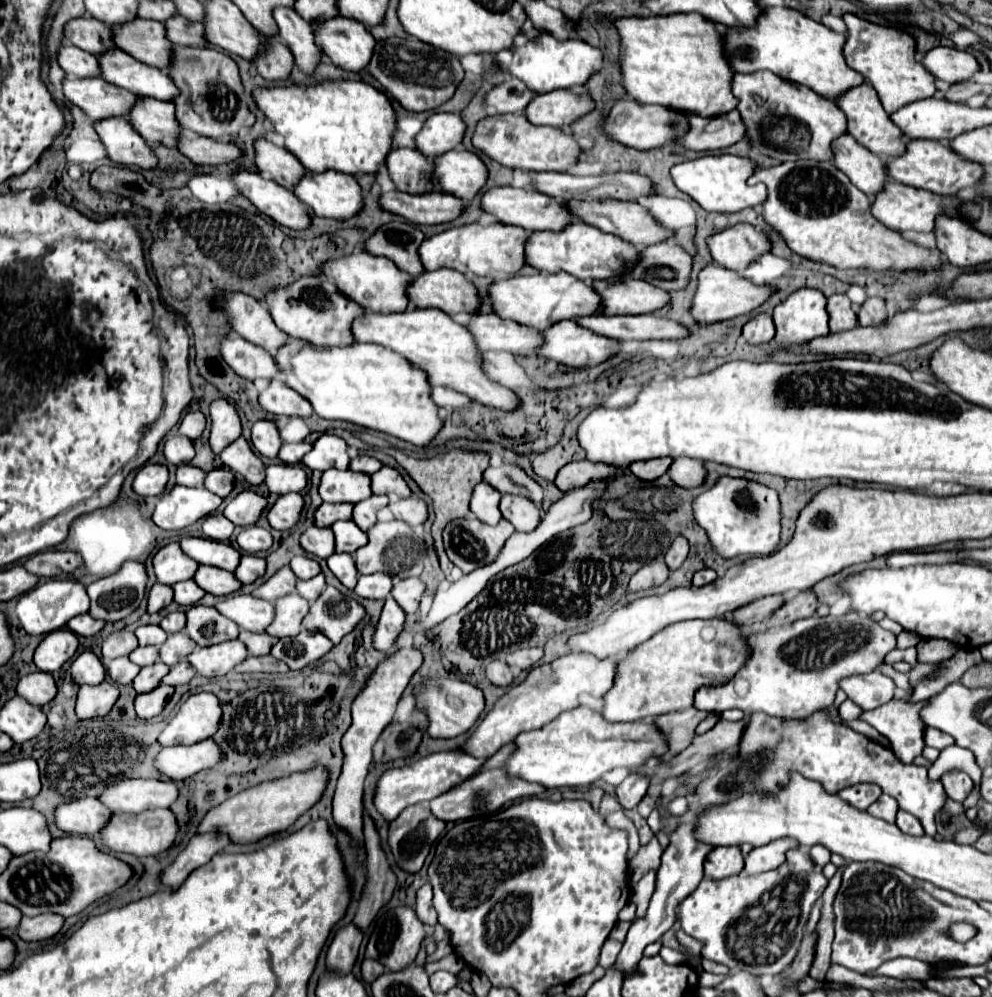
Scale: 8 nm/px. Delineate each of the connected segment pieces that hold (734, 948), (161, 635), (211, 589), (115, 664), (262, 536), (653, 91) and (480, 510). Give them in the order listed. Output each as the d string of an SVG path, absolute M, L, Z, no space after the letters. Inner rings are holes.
M793 848L787 852L787 860L783 866L779 866L777 870L771 872L761 872L755 876L743 876L743 874L735 874L735 876L727 876L721 880L707 880L703 878L701 884L697 886L697 890L693 894L689 894L677 908L677 922L681 926L683 932L687 932L689 936L693 936L695 940L699 940L703 944L701 950L702 958L709 958L715 962L721 962L725 966L729 966L729 970L747 970L751 974L763 976L775 976L779 972L785 970L787 964L791 964L791 960L795 958L797 950L799 950L799 942L803 936L803 926L809 918L809 912L813 908L813 904L821 898L823 890L827 886L827 878L823 876L823 872L815 866L815 862L811 860L809 852L803 848ZM789 876L797 876L805 880L805 890L801 894L799 906L801 906L801 914L799 920L795 922L785 922L785 924L797 924L793 930L787 930L787 936L783 932L777 934L773 930L773 938L753 938L753 940L735 940L729 936L729 928L731 924L743 916L747 906L753 906L755 902L761 900L761 896L765 892L771 892L777 884L783 884Z
M139 626L135 630L135 636L139 638L139 644L147 646L147 644L163 644L167 640L167 632L163 632L159 626Z
M199 566L199 570L195 572L193 580L209 594L215 596L225 596L225 594L233 594L241 588L241 584L237 582L237 578L233 576L233 572L227 570L219 570L215 566Z
M121 656L121 658L107 662L107 672L109 672L111 680L117 684L131 684L133 678L139 674L139 670L141 668L135 666L127 656Z
M251 524L251 526L245 526L237 534L237 544L247 554L259 554L259 552L267 552L271 548L273 536L269 530L261 528L257 524Z
M701 14L629 16L615 20L619 34L619 68L625 94L639 104L659 104L703 118L719 116L737 106L731 94L733 72L721 54L721 34Z
M479 482L471 496L471 512L485 524L497 524L501 520L499 512L499 498L501 494L489 486L487 482Z

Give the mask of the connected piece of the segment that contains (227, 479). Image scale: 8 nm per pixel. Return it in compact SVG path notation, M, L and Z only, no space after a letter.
M217 468L217 470L211 470L211 472L207 472L207 476L205 476L205 488L207 490L211 490L213 494L217 494L217 496L221 496L221 498L225 498L231 490L233 490L233 474L231 472L227 472L227 470L221 470L221 468Z

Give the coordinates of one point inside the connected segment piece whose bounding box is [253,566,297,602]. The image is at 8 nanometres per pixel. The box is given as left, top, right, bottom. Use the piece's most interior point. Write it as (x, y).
(283, 582)

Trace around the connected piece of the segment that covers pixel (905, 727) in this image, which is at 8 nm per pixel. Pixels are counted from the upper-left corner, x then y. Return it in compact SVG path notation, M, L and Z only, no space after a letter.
M893 700L875 710L863 712L863 720L891 742L893 754L903 764L911 764L925 746L923 742L925 724L919 718L921 706L923 702L909 704L907 700L901 702Z

